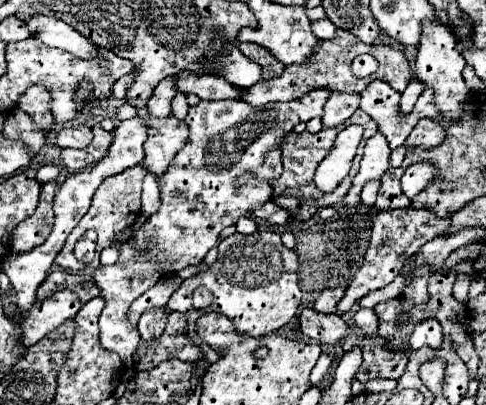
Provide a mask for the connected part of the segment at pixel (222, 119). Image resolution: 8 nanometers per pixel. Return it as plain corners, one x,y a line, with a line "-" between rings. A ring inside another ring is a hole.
319,88
297,100
261,108
253,108
241,98
217,102
201,100
197,106
189,108
185,118
189,140
175,154
159,180
159,210
131,236
131,242
119,248
119,260
109,268
97,268
93,276
99,296
105,300
99,330
101,344
107,350
117,352
125,364
133,364
133,354
141,342
137,326
127,318
133,300
155,286
165,274
177,274
187,266
201,264
205,254
217,244
223,228
233,226
239,216
247,216
253,204
271,200
273,188
269,180
279,178
283,172
279,150
283,136
299,122
321,116
327,98
329,90
-
235,128
239,128
239,146
227,146
229,140
225,134
-
241,174
251,174
253,184
235,184
235,178

